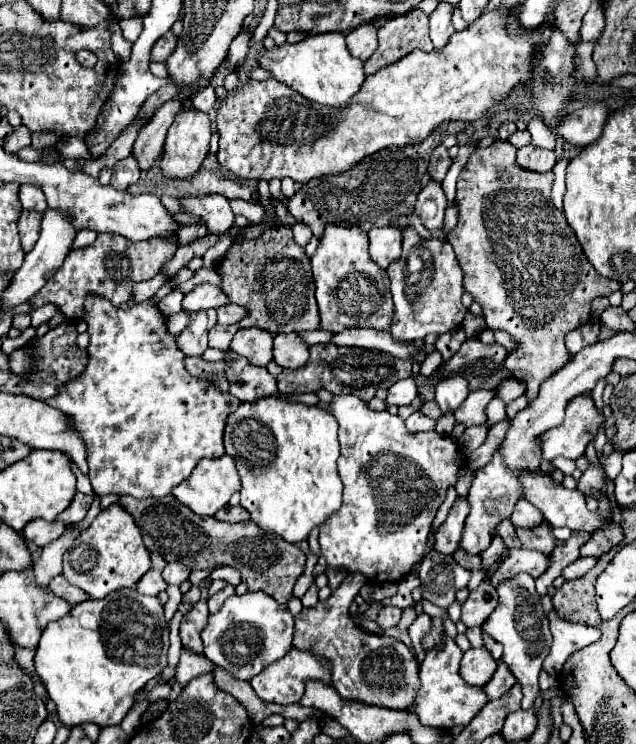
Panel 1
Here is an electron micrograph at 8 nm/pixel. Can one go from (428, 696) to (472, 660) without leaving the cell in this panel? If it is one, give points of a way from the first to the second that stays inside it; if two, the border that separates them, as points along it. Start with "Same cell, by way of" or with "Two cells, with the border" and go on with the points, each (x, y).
Two cells, with the border (464, 653), (463, 658), (460, 662), (461, 677), (463, 677), (463, 679), (470, 686), (477, 686), (483, 688)

